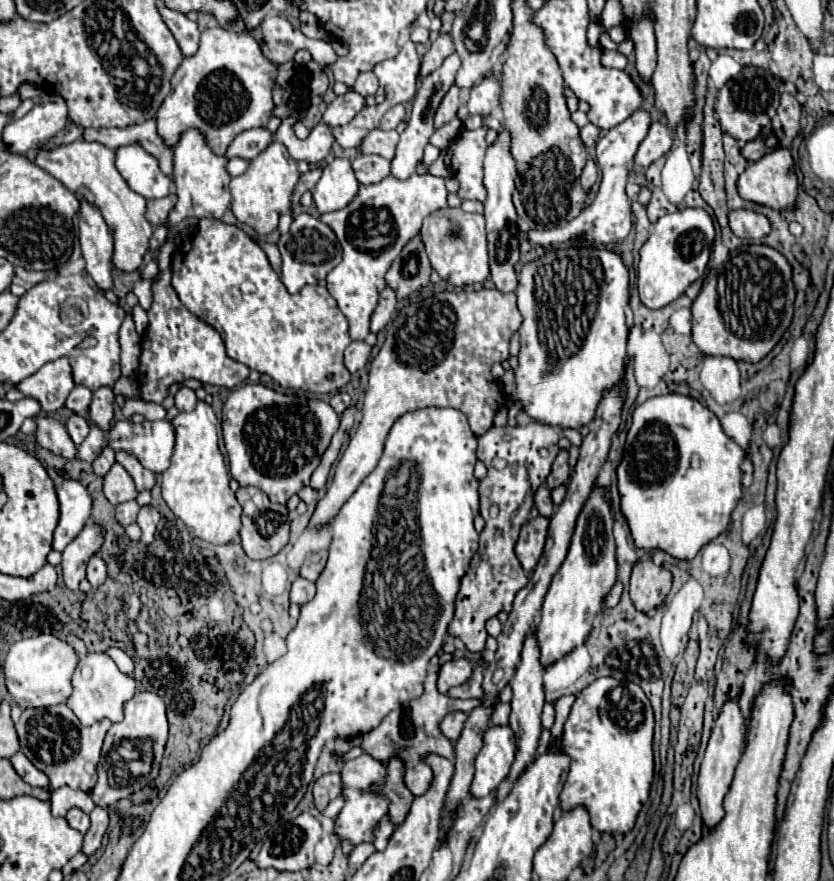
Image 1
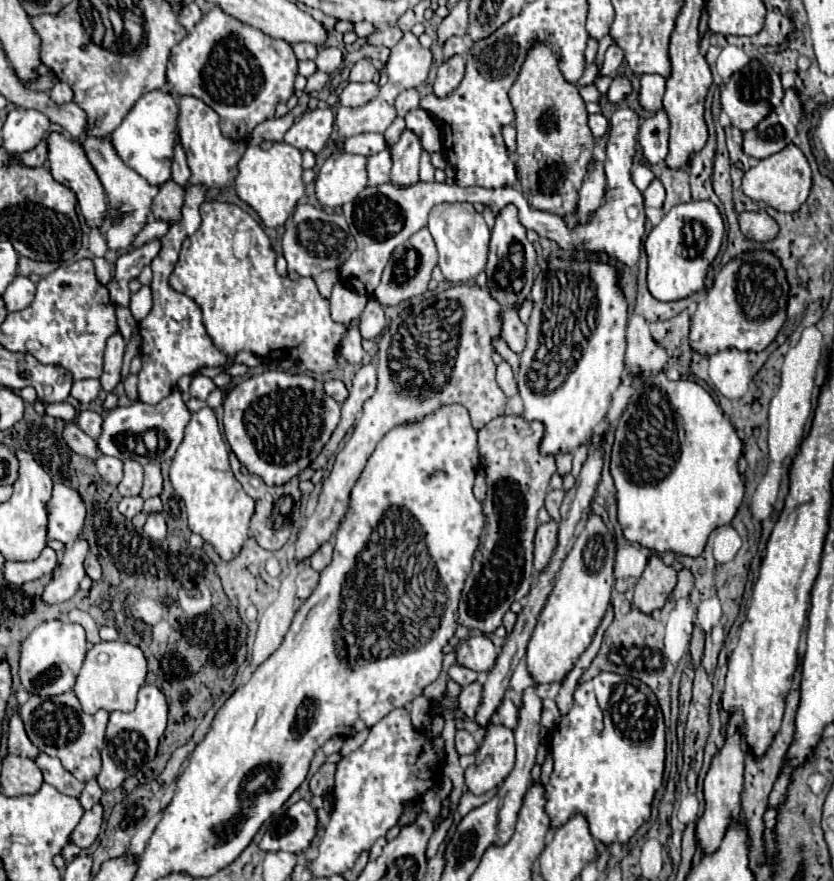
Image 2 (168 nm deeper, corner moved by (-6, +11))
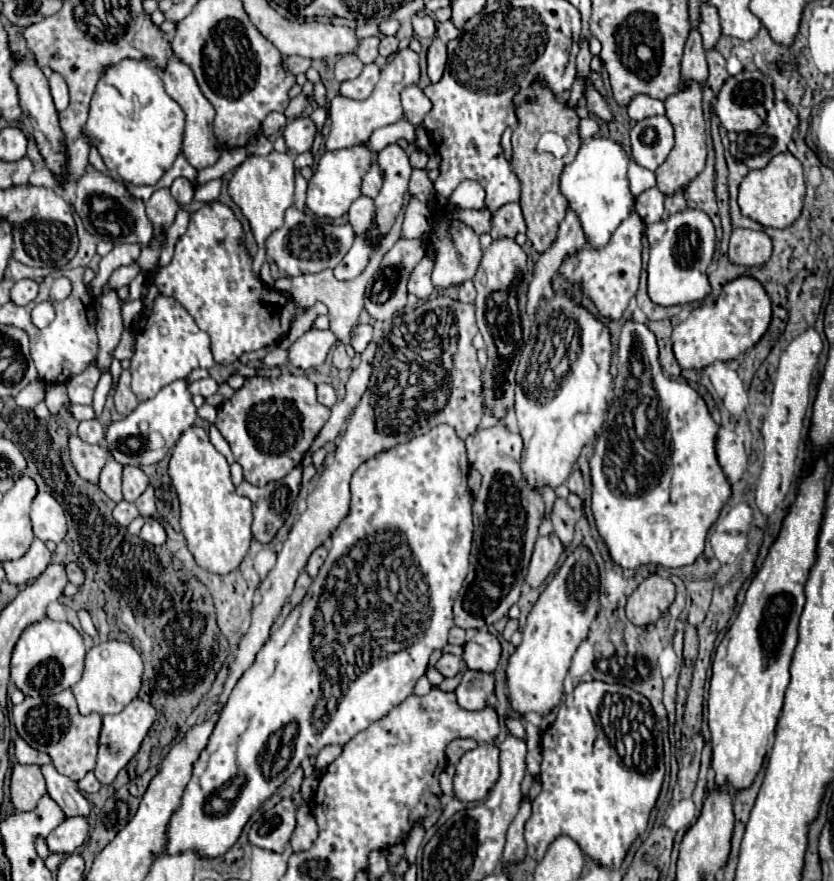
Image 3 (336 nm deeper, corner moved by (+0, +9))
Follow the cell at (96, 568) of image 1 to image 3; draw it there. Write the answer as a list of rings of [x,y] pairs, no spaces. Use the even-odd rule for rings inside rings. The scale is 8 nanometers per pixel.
[[[74,562],[66,564],[66,576],[68,576],[68,580],[70,580],[74,586],[82,586],[82,582],[84,582],[84,572],[82,572]]]

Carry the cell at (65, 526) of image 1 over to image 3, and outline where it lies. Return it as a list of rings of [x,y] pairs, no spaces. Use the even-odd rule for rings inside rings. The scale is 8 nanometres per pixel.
[[[38,492],[32,500],[30,508],[30,520],[34,536],[42,542],[52,540],[60,542],[66,536],[66,514],[62,506],[52,498],[52,494]]]

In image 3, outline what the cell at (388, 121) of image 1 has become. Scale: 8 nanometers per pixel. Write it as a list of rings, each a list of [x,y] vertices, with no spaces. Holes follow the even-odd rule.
[[[412,84],[402,90],[402,108],[404,108],[404,118],[410,124],[422,126],[424,116],[432,110],[432,102],[416,84]]]

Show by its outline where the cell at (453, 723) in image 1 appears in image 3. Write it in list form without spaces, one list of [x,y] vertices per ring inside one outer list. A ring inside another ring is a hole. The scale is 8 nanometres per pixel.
[[[466,670],[460,686],[454,690],[460,708],[464,710],[482,710],[486,708],[488,696],[494,692],[494,676],[486,672]]]

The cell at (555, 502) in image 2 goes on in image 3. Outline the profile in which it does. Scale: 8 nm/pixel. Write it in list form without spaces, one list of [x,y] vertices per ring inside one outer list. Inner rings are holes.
[[[558,498],[554,504],[554,514],[552,514],[552,526],[554,534],[560,538],[560,542],[568,548],[574,538],[574,526],[576,526],[576,514],[572,508],[566,504],[566,500]]]

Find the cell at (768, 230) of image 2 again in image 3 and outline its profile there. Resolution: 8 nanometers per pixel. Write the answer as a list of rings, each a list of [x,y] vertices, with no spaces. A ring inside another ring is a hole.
[[[734,230],[730,236],[728,258],[738,266],[762,266],[770,260],[772,240],[764,232]]]

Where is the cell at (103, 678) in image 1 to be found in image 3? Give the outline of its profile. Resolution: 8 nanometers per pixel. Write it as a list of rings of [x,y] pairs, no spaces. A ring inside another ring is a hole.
[[[108,640],[108,642],[100,642],[98,646],[87,651],[82,680],[72,688],[72,692],[76,696],[80,714],[86,716],[86,714],[98,712],[100,716],[106,716],[106,714],[118,714],[124,706],[128,706],[138,696],[140,682],[142,682],[140,654],[128,642]]]

